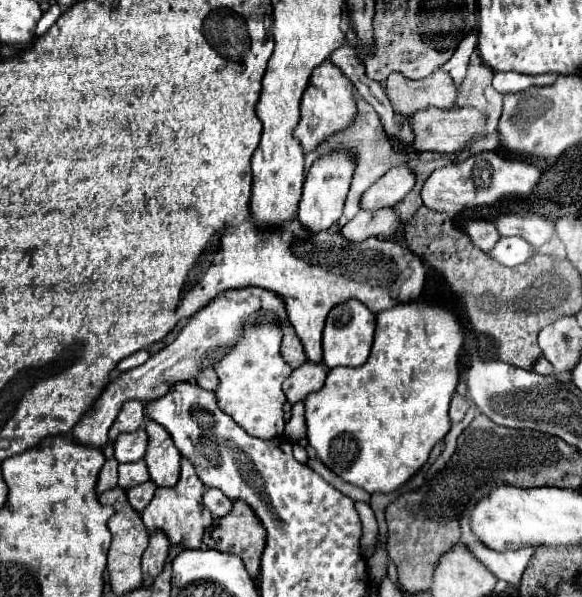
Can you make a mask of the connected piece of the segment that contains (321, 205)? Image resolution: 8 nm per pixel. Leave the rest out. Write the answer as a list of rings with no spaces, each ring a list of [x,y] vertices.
[[[336,150],[324,154],[312,164],[312,168],[306,174],[304,192],[298,206],[298,220],[304,222],[304,226],[310,232],[316,234],[320,230],[328,230],[332,228],[332,224],[338,222],[338,218],[342,216],[342,208],[346,202],[346,194],[350,190],[354,170],[356,170],[356,158],[348,150]]]

